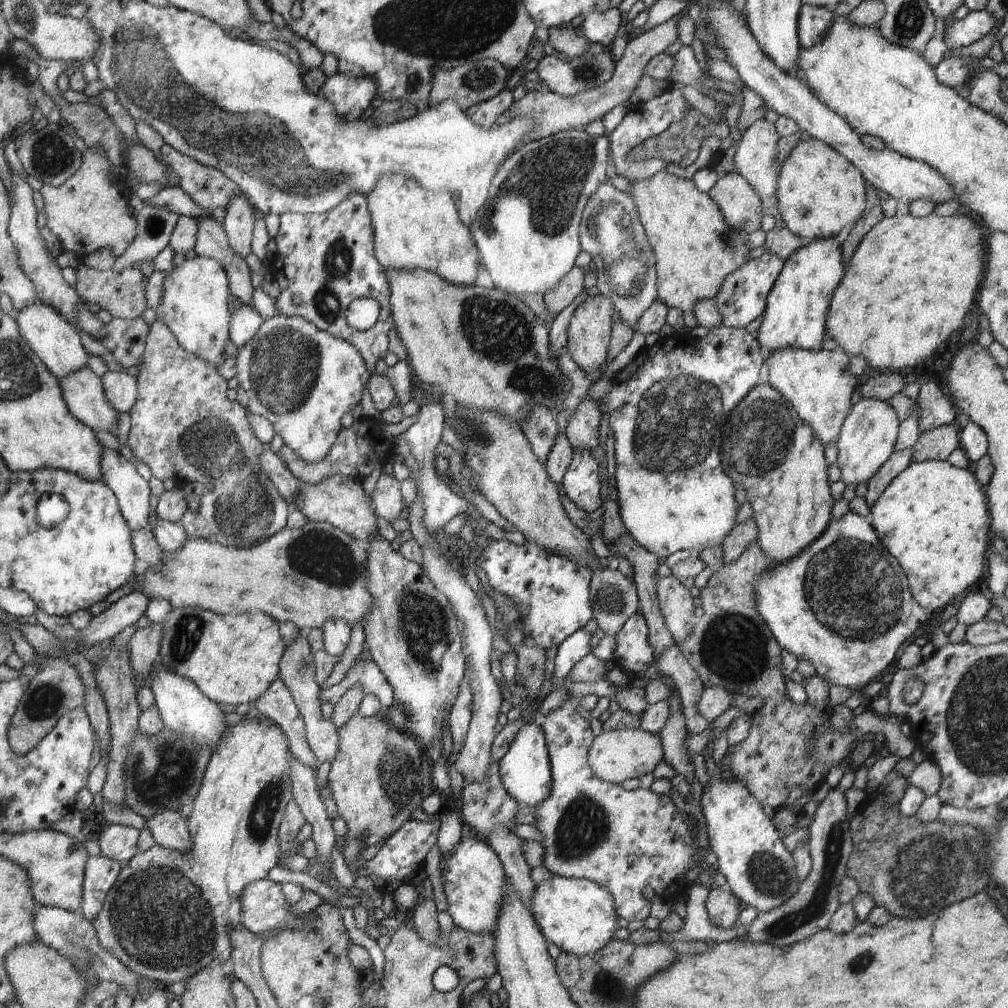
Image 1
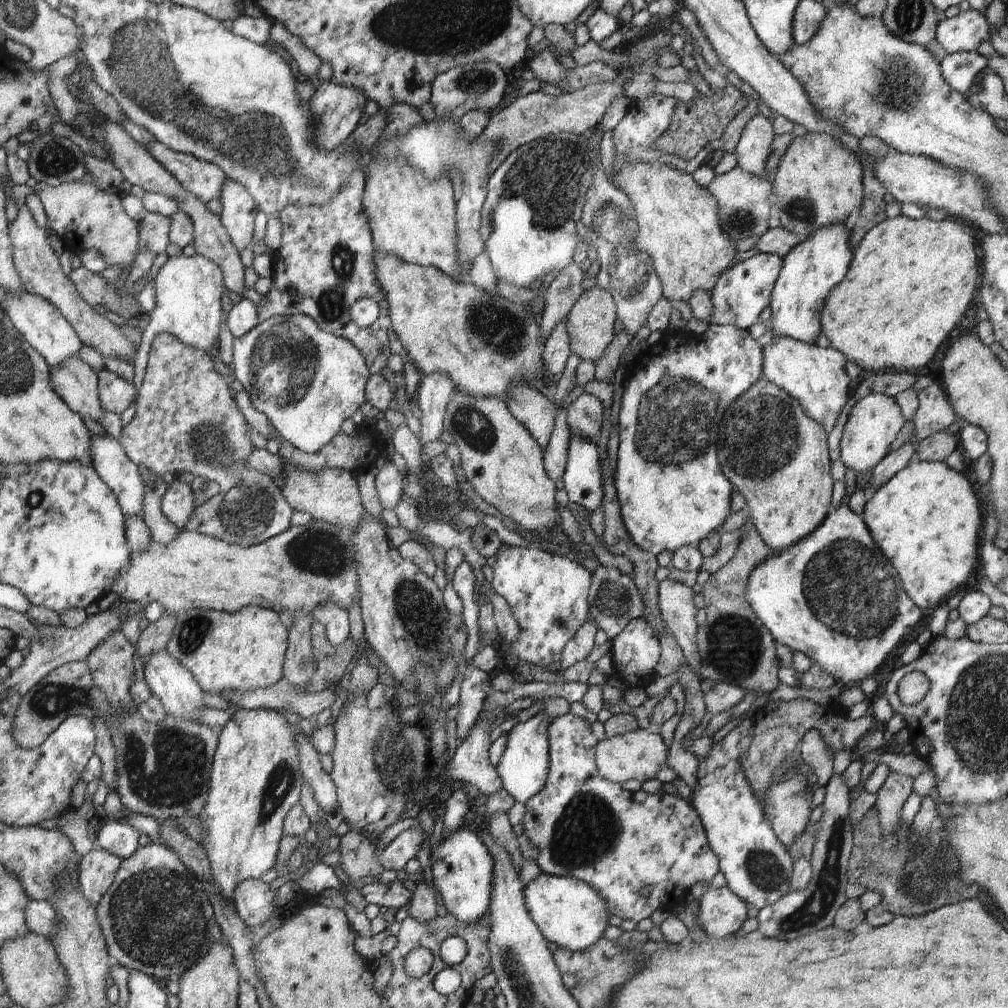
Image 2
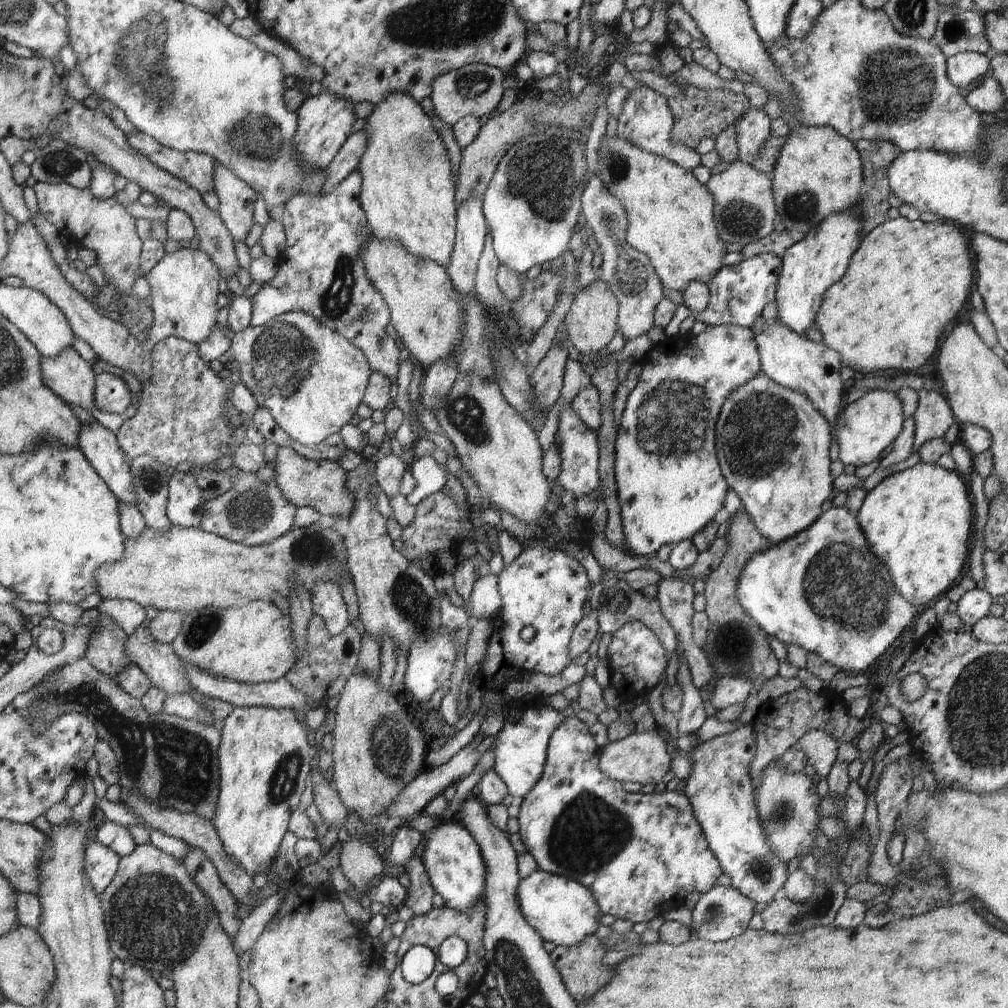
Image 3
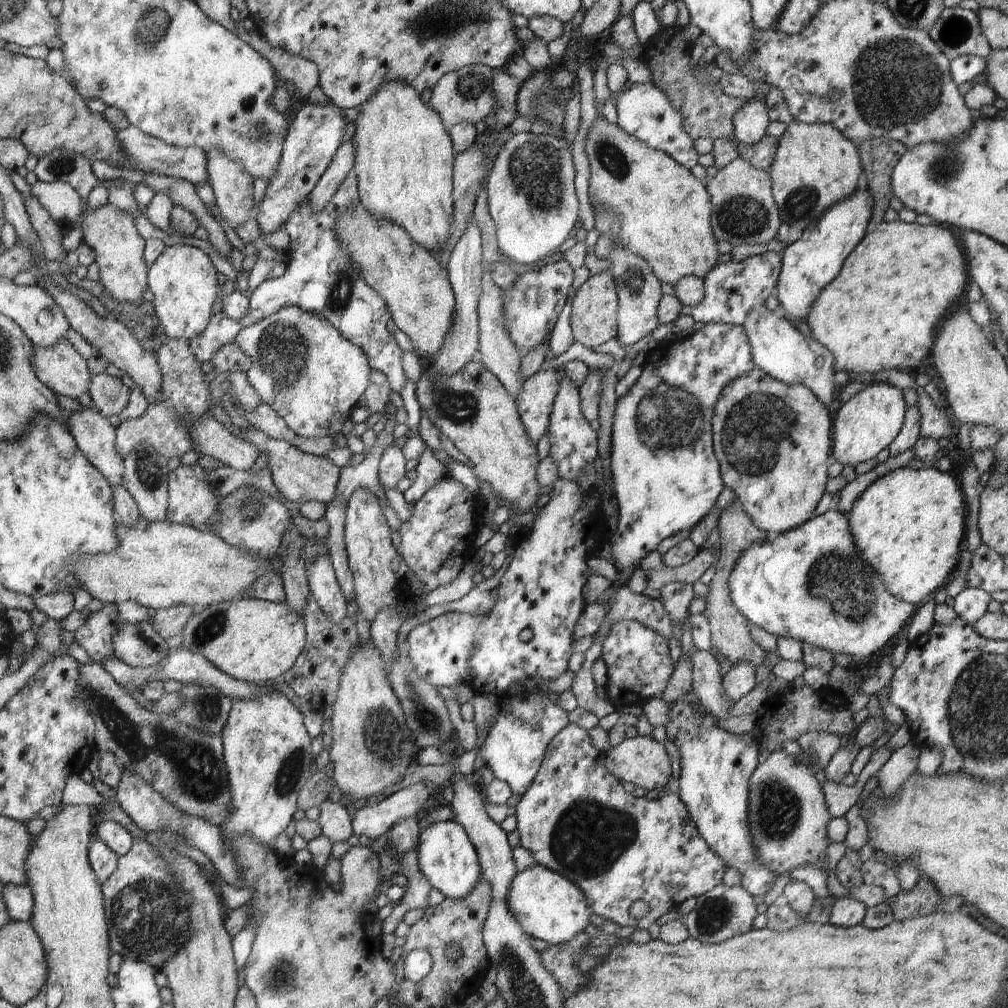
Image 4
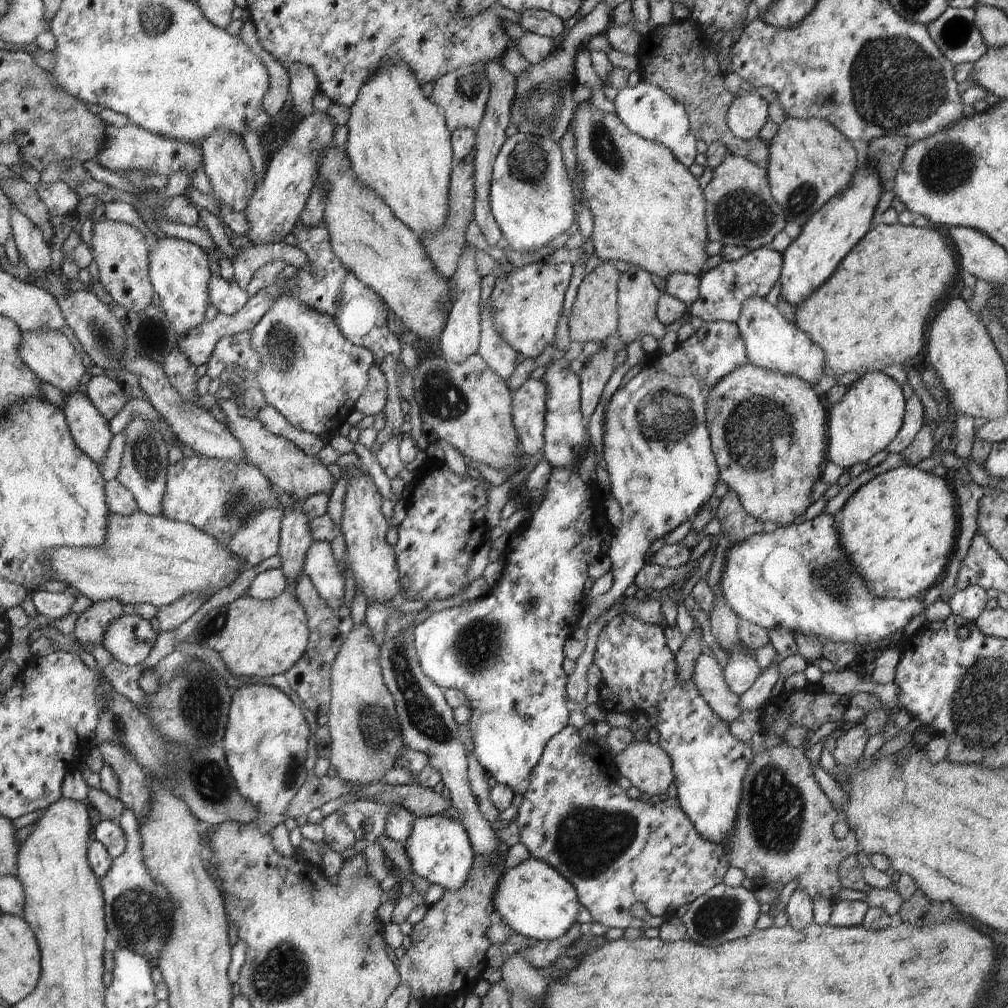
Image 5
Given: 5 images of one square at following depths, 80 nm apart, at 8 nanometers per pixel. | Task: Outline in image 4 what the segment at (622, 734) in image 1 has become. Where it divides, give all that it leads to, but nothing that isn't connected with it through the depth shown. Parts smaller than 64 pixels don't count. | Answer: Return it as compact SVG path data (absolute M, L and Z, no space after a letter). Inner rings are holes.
M637 734L635 737L626 739L616 748L610 748L605 755L606 758L602 759L603 765L619 781L632 782L636 787L660 791L671 778L670 757L664 745L653 740L650 735L643 737Z

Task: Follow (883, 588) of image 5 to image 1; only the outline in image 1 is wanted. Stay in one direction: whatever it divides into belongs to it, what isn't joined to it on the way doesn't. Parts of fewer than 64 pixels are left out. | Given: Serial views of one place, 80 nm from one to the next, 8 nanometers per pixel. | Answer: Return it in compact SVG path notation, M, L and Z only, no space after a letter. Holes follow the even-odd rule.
M914 461L910 463L878 497L878 500L870 507L869 514L871 516L870 524L873 526L878 540L886 547L886 550L898 561L901 569L906 575L906 580L914 600L928 612L934 610L944 610L948 604L953 604L956 600L962 599L968 592L976 590L976 583L982 576L984 570L984 558L987 558L988 550L991 548L991 518L989 515L989 504L985 495L985 488L977 481L974 474L967 469L957 469L946 461Z

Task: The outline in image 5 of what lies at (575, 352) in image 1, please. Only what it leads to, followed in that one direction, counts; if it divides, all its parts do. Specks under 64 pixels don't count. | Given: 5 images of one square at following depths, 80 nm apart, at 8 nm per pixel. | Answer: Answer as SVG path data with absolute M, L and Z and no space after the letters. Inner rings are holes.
M601 261L589 274L585 274L578 287L569 318L570 340L580 344L586 342L602 343L617 331L619 304L617 301L620 272L611 261Z

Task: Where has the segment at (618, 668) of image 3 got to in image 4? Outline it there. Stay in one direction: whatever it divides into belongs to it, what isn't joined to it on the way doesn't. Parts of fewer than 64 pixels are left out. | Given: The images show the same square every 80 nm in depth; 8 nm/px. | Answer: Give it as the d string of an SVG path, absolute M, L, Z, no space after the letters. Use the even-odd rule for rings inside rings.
M622 619L611 626L610 634L601 644L601 657L607 670L607 681L604 688L608 694L608 700L613 702L616 711L625 711L629 706L642 707L650 698L663 698L663 692L669 684L669 678L674 668L673 658L667 640L654 630L644 626L641 622L630 619Z

